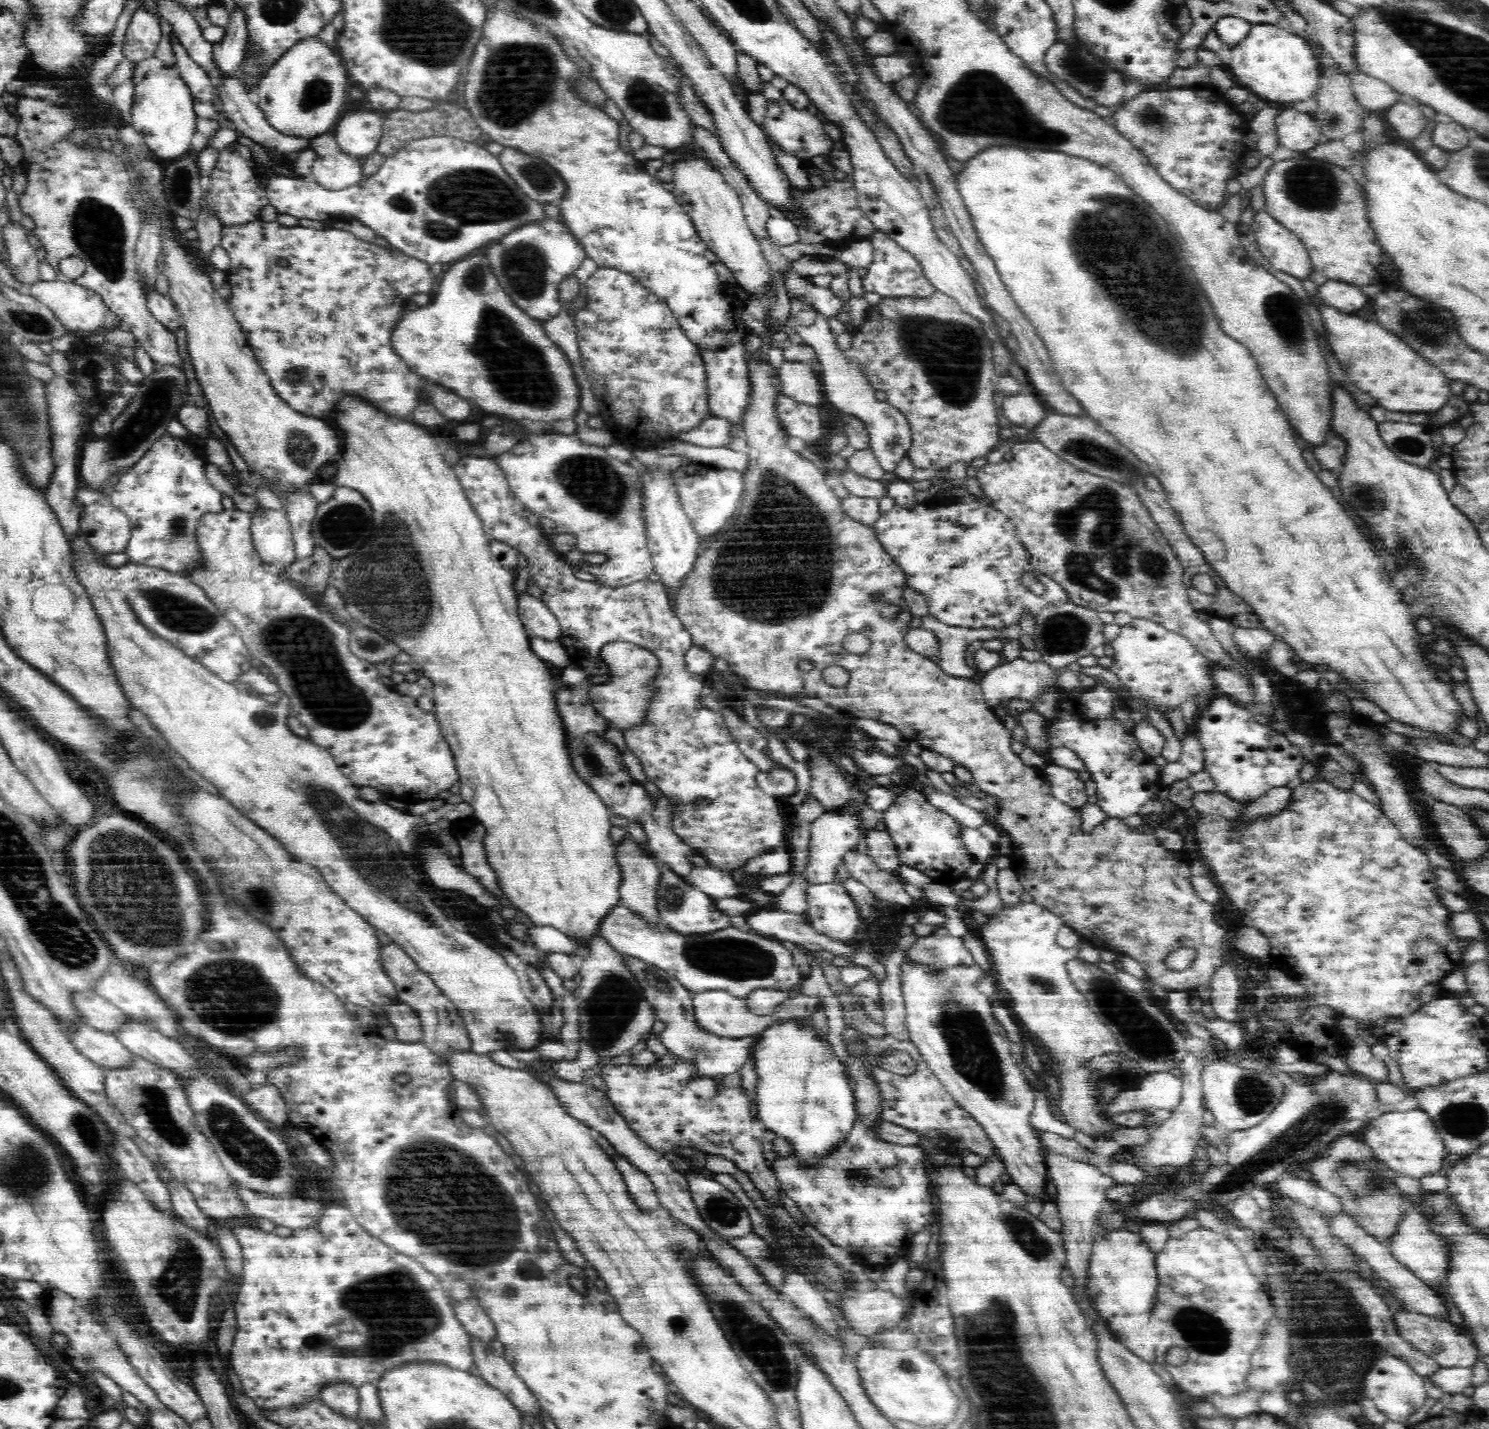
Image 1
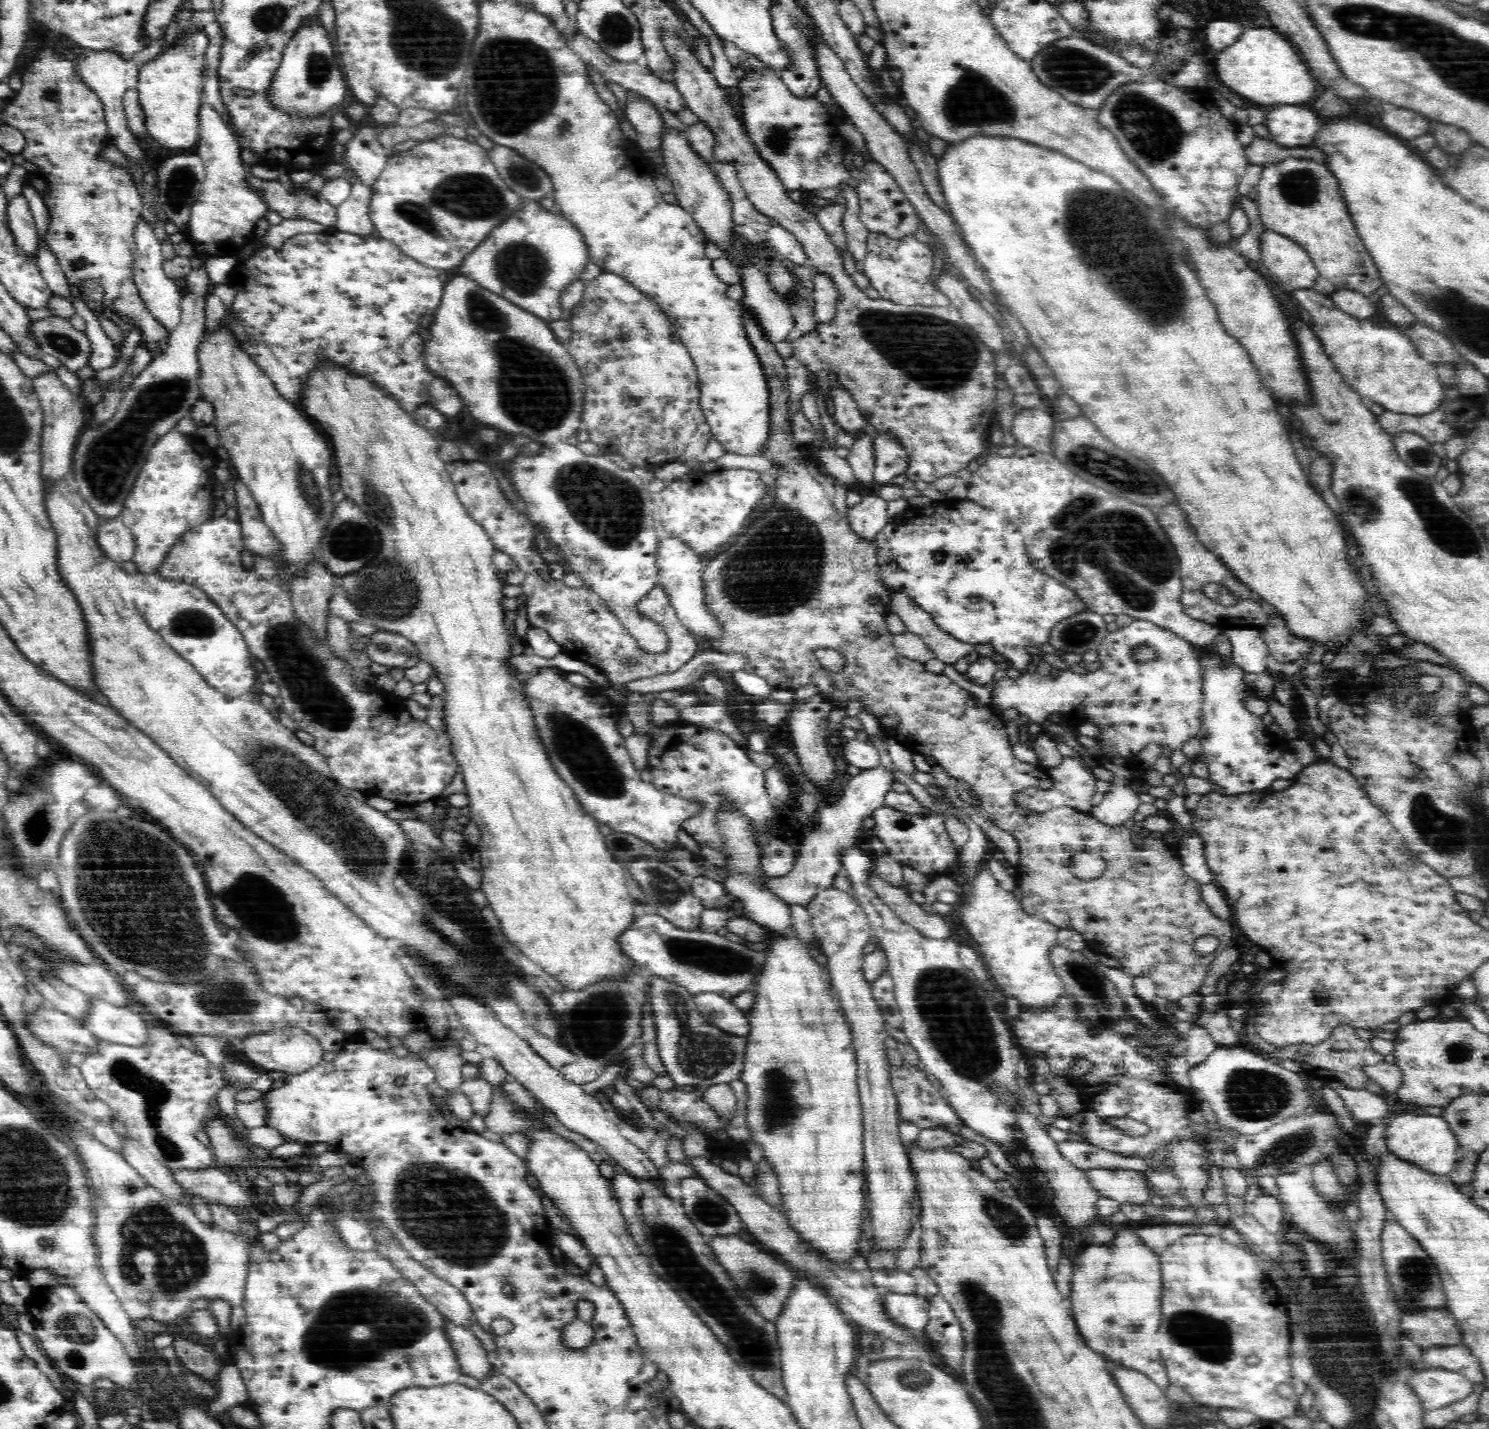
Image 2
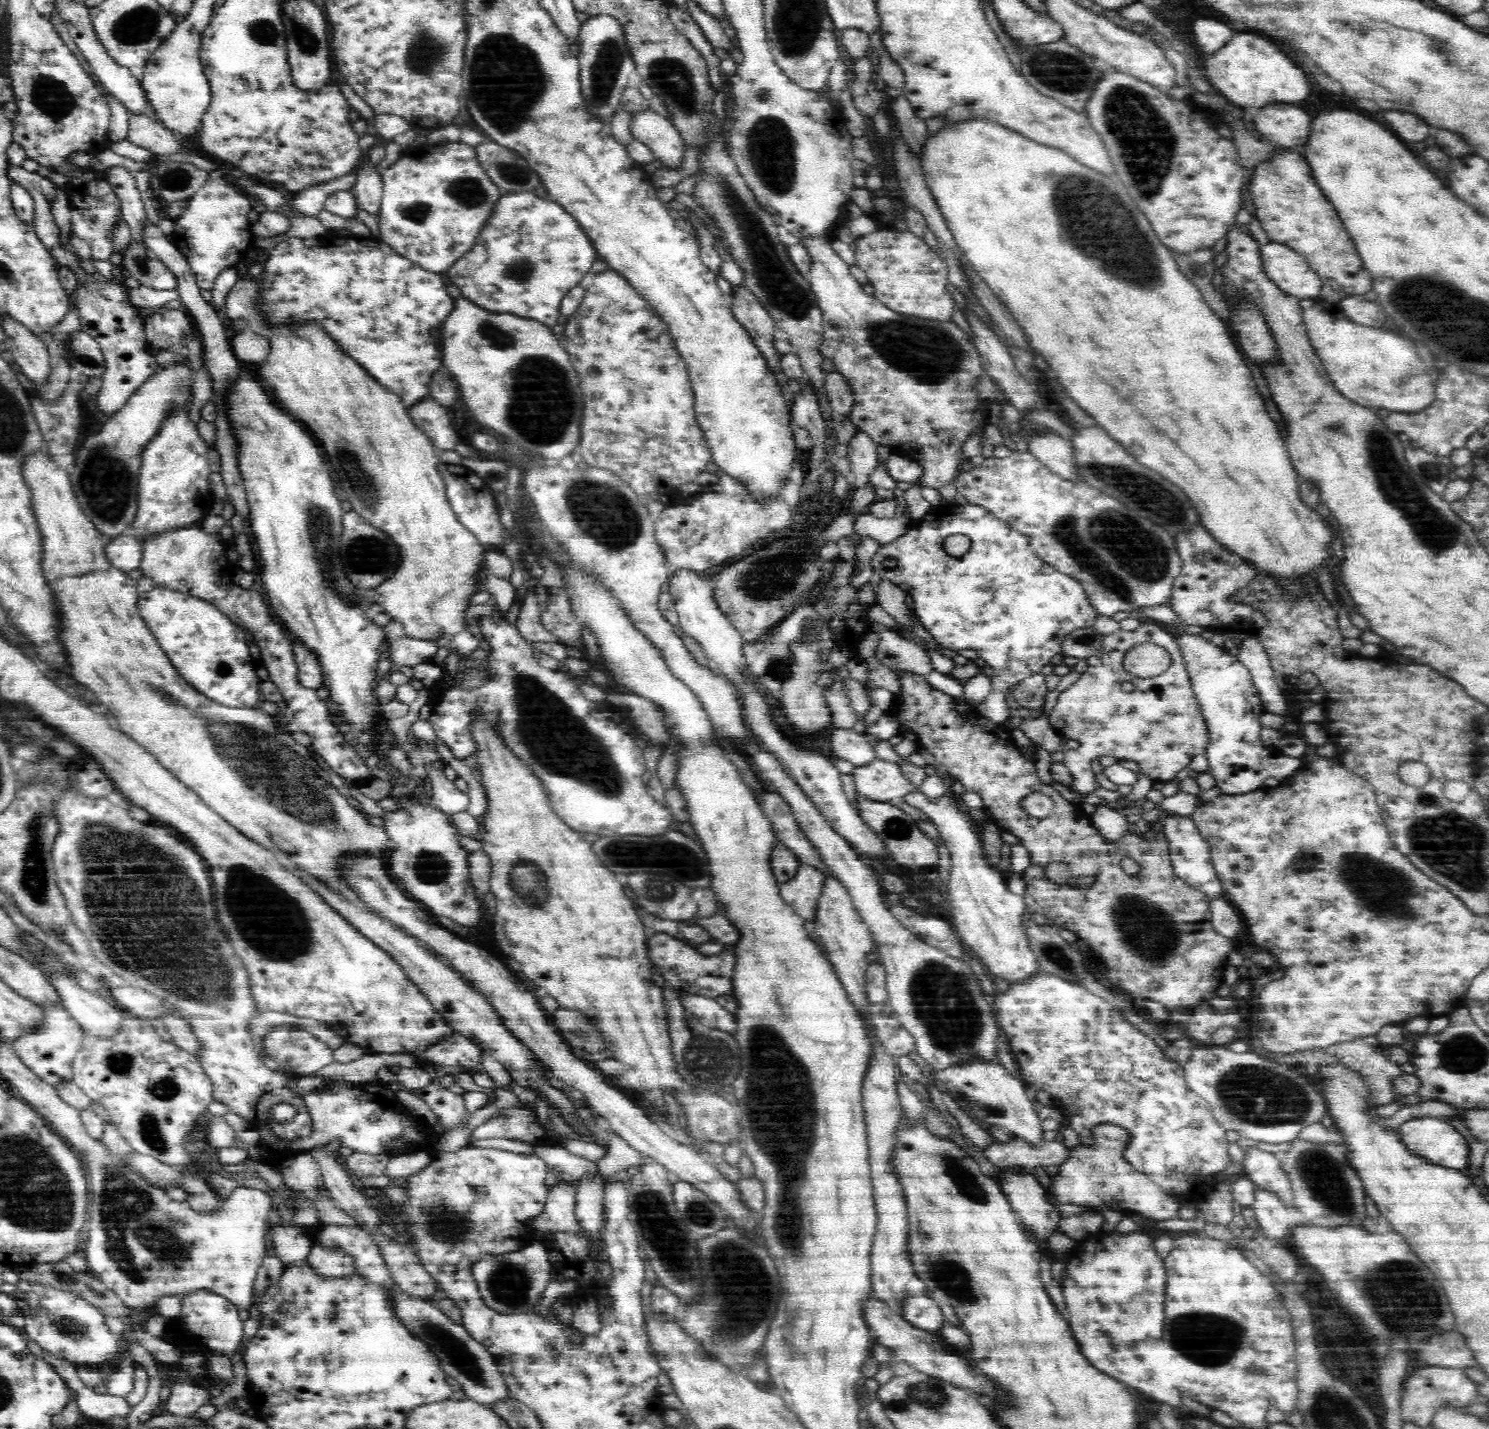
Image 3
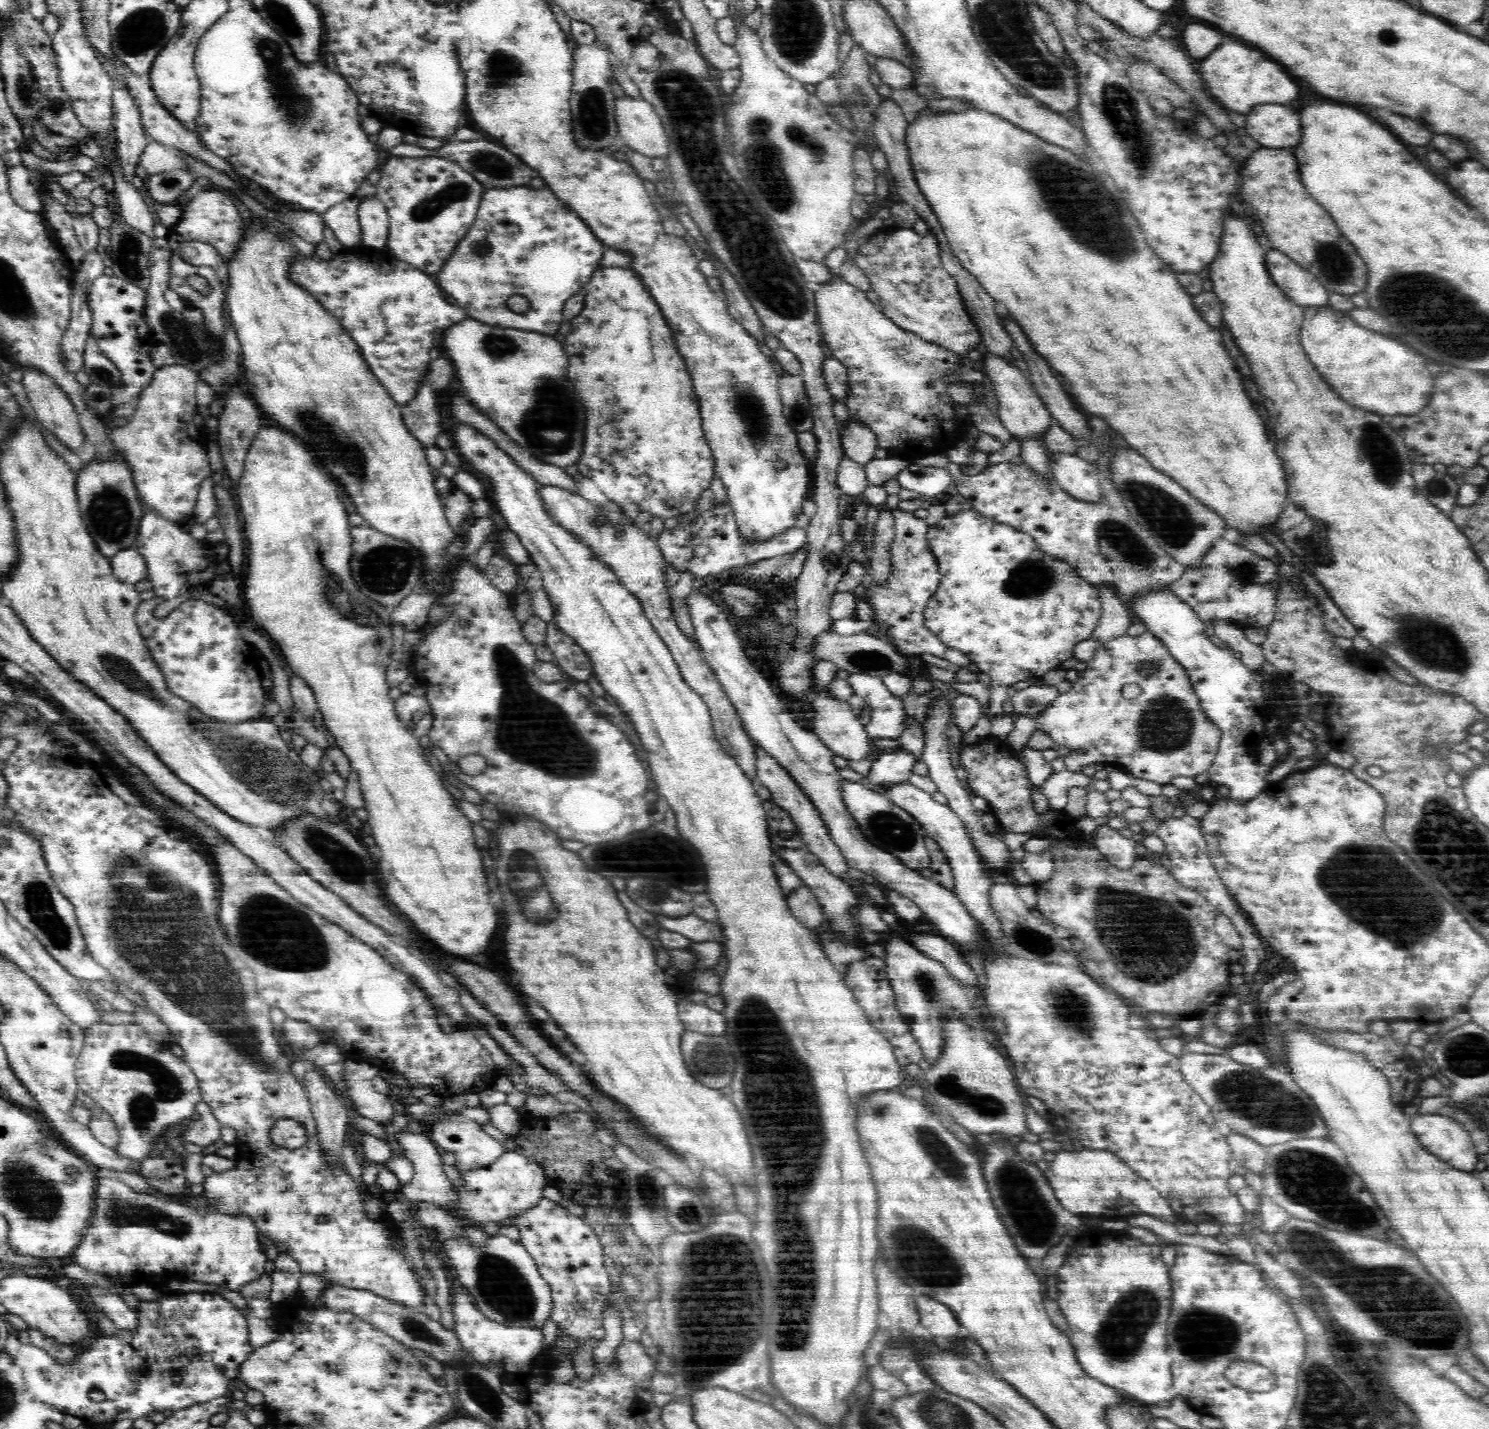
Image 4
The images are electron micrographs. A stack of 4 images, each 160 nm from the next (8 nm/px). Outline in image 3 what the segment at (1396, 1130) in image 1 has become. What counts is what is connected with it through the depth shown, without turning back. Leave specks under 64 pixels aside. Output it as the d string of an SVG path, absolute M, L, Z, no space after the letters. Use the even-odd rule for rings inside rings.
M1432 1116L1416 1117L1403 1122L1398 1129L1401 1142L1412 1151L1412 1154L1420 1155L1421 1158L1446 1168L1456 1168L1460 1171L1468 1169L1469 1144L1449 1121Z

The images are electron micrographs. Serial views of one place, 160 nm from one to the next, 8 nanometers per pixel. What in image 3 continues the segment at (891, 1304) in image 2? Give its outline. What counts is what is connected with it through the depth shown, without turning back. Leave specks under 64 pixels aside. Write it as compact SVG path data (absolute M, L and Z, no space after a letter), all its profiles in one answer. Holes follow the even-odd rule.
M929 1295L906 1296L901 1301L900 1314L910 1324L928 1332L940 1332L945 1317L937 1303Z

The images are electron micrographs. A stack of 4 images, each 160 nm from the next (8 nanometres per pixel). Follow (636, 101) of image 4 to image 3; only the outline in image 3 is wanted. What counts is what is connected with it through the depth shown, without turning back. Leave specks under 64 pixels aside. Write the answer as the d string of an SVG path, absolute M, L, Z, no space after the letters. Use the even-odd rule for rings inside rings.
M651 108L631 114L630 132L635 142L648 145L654 153L656 163L666 167L676 167L682 162L684 143L679 129L670 119Z

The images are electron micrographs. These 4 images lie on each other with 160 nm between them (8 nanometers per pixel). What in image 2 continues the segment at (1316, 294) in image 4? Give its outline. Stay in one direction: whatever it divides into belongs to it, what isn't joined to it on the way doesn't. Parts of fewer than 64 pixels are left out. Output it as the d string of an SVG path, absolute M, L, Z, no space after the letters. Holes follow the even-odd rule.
M1266 229L1260 236L1262 264L1291 289L1313 288L1319 276L1311 255L1304 247L1278 232Z

